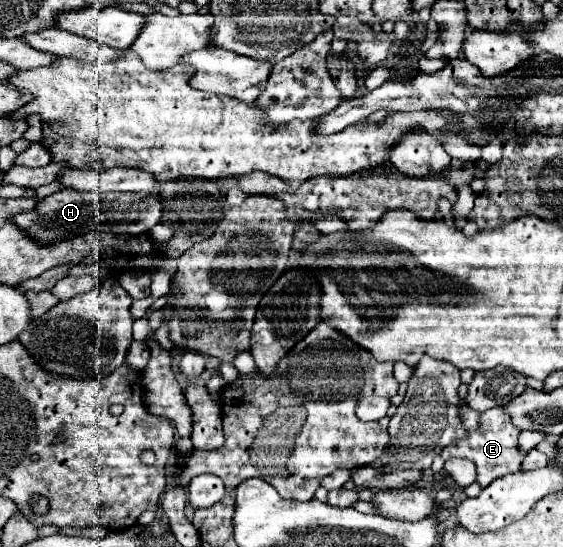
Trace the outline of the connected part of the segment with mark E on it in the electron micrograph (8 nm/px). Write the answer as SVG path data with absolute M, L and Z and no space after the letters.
M463 407L463 425L465 429L469 431L469 437L463 439L463 441L453 441L449 447L443 449L441 457L443 459L449 459L449 457L463 457L463 459L469 459L475 463L477 467L477 483L481 487L487 487L491 481L507 475L507 473L513 473L513 471L519 471L521 469L521 463L525 459L525 455L519 451L519 443L517 443L517 437L521 433L521 429L517 429L513 423L511 423L511 417L505 413L503 407L493 407L493 409L487 409L487 411L473 411L471 407Z

